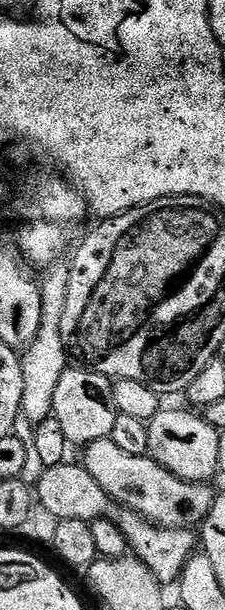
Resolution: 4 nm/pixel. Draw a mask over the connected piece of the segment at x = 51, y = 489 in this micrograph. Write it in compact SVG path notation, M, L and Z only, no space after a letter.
M65 464L49 466L34 488L34 498L38 506L46 509L51 516L59 520L82 520L83 522L98 522L108 519L119 528L122 536L128 542L128 549L161 584L175 583L184 570L188 559L192 557L198 546L198 538L190 530L161 530L151 522L145 522L138 515L117 506L112 497L98 488L98 480L86 472L82 464Z

